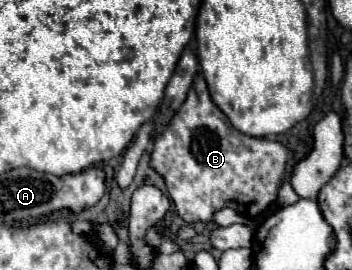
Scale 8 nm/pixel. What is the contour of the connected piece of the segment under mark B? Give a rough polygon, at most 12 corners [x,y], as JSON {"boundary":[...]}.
{"boundary":[[203,74],[151,166],[179,216],[277,200],[279,142],[237,132]]}

